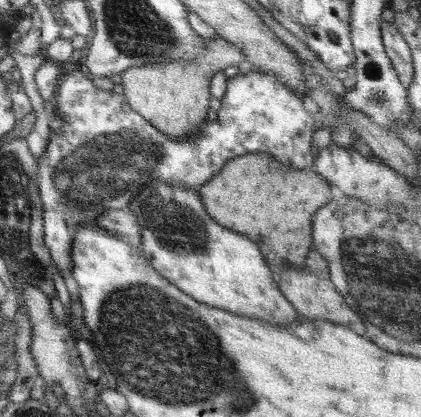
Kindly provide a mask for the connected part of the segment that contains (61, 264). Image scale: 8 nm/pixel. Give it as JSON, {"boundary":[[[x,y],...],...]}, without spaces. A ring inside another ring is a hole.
{"boundary":[[[83,69],[64,70],[57,87],[55,111],[52,108],[47,110],[52,134],[47,150],[37,160],[39,198],[44,218],[43,242],[49,250],[56,272],[67,281],[71,280],[71,242],[79,225],[97,226],[99,216],[103,216],[107,210],[127,207],[141,186],[153,180],[161,180],[169,186],[200,187],[213,178],[227,162],[249,153],[269,154],[277,162],[293,168],[312,168],[316,157],[314,147],[311,147],[316,130],[312,111],[293,90],[280,84],[278,80],[274,74],[255,71],[229,79],[223,99],[220,100],[217,123],[208,121],[199,131],[187,135],[185,139],[173,141],[133,110],[125,95],[95,88],[90,76]]]}

